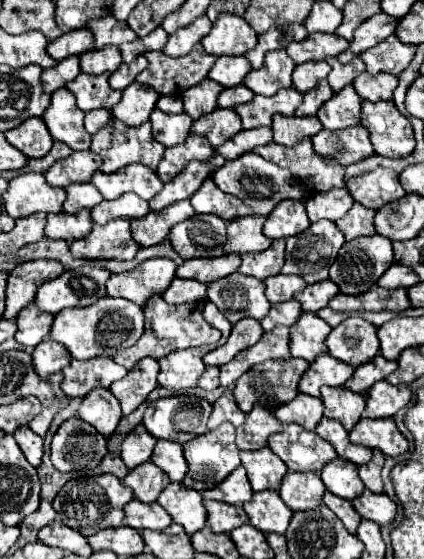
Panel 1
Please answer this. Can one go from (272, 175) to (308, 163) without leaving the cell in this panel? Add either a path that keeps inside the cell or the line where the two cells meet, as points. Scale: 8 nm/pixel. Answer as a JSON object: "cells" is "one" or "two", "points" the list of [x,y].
{"cells":"two","points":[[254,151],[262,156],[264,160],[274,163],[280,168],[290,170],[294,176],[297,176],[309,188],[310,192]]}

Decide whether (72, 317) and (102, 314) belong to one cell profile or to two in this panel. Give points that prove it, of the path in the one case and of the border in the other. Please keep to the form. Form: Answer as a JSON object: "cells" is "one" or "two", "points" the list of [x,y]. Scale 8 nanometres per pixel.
{"cells":"one","points":[[87,321]]}

